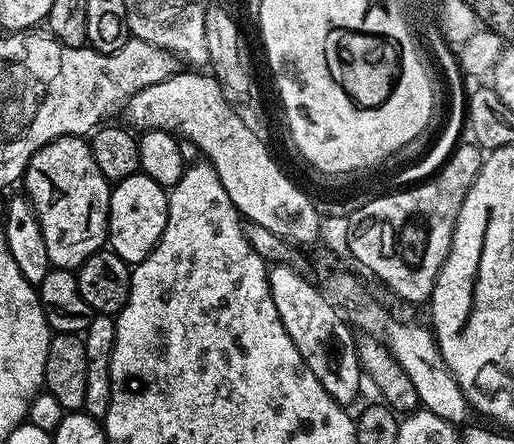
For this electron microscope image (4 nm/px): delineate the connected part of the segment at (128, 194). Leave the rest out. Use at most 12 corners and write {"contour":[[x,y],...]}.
{"contour":[[139,171],[109,193],[108,247],[143,262],[167,226],[169,198]]}

